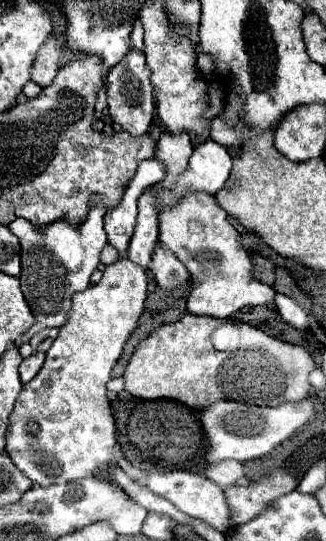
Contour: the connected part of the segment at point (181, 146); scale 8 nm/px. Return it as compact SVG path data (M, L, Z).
M163 130L161 138L157 142L157 148L155 148L155 156L159 158L159 162L165 162L167 174L161 182L157 182L153 186L163 188L163 190L173 188L177 178L187 170L191 154L193 154L193 142L187 132L171 134L171 132Z

